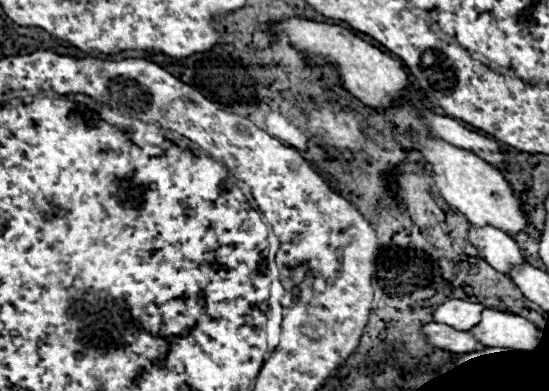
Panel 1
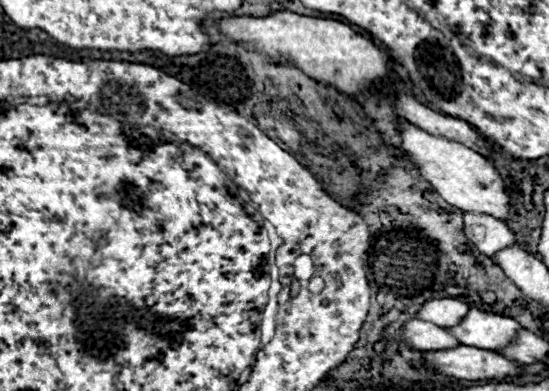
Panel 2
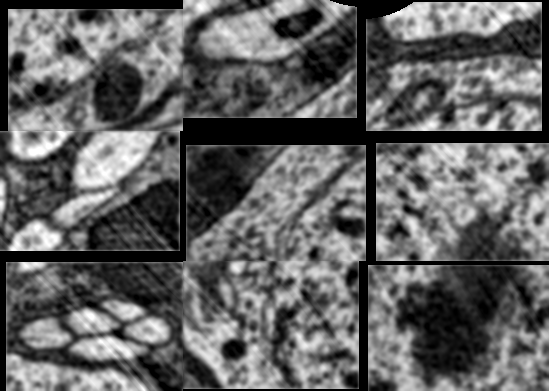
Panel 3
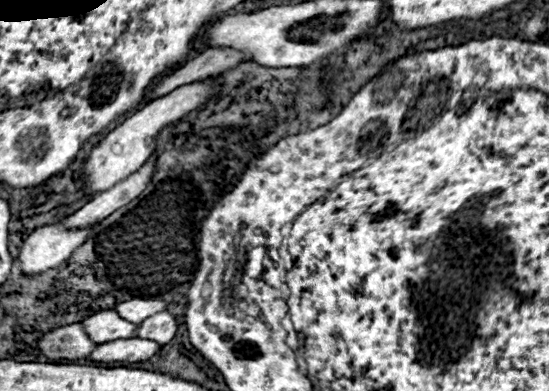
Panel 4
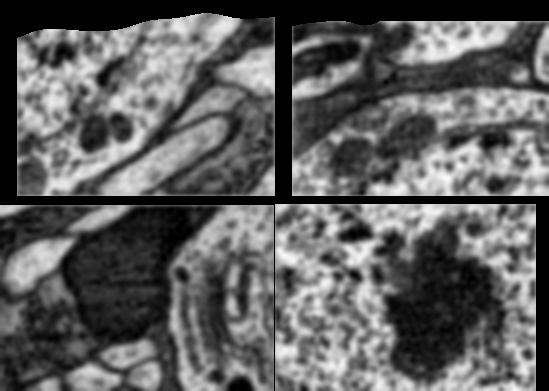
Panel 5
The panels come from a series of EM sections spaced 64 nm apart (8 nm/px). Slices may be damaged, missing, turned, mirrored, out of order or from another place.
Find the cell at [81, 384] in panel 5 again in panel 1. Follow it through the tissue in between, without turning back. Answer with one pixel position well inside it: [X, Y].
[497, 329]

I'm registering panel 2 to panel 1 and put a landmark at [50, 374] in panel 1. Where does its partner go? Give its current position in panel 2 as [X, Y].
[54, 378]

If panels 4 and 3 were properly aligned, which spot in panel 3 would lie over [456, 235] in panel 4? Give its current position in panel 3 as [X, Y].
[475, 254]

